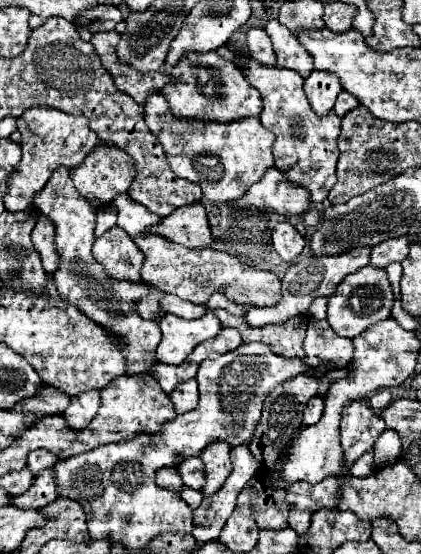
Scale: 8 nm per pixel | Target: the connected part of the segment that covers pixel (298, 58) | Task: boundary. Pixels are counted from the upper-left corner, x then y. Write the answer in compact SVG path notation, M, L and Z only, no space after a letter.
M277 19L269 21L265 25L265 31L271 37L271 43L277 53L277 67L293 69L301 77L309 77L311 69L315 69L313 57L303 49L303 45L297 41L297 37L293 33L289 33L289 29L285 29L285 25L281 25Z

